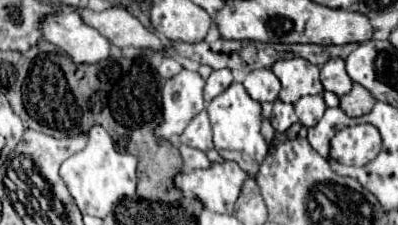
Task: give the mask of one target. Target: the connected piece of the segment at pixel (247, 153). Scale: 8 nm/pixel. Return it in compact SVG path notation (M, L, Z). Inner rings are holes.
M232 84L228 90L224 90L220 96L216 96L212 102L206 106L208 116L210 116L210 126L214 132L214 148L224 160L236 162L246 174L252 174L256 178L260 162L268 154L268 144L264 142L260 134L262 126L262 108L256 100L252 100L242 84Z

